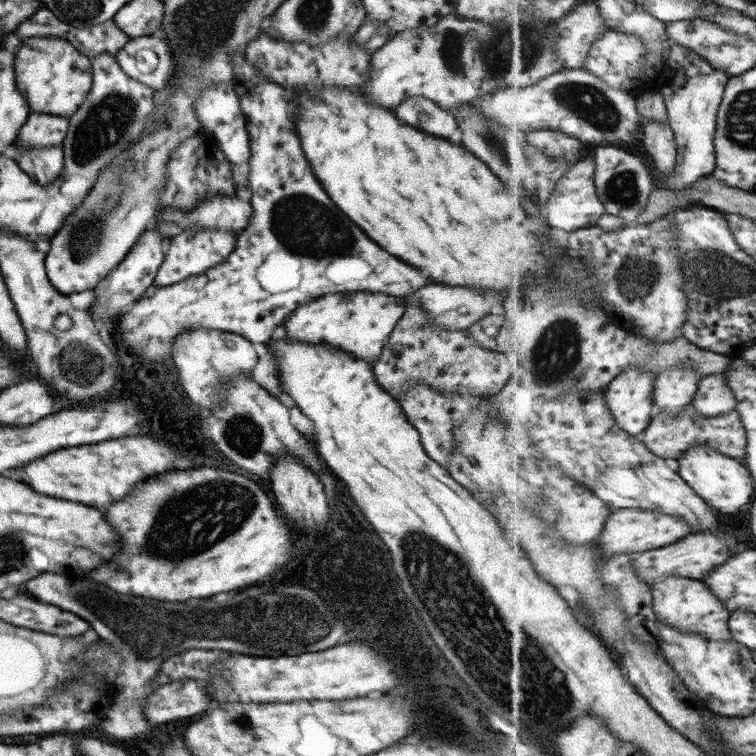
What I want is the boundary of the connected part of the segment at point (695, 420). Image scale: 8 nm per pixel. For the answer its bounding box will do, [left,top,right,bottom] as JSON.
[642,403,748,460]

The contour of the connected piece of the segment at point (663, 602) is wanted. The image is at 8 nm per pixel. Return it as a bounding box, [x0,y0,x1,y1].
[652,576,732,640]

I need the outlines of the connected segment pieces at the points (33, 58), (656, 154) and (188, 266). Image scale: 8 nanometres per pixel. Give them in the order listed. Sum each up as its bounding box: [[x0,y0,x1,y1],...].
[[12,36,92,119],[643,118,678,176],[153,228,236,286]]

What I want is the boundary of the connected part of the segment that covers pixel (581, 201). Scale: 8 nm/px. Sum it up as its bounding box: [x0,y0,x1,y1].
[545,154,607,233]

